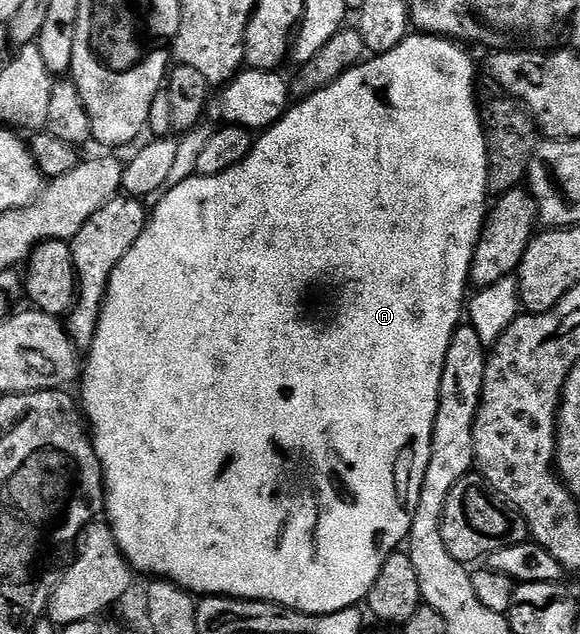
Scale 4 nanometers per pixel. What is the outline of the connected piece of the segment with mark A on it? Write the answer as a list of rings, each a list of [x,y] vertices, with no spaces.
[[[410,35],[403,43],[399,43],[399,47],[370,56],[360,65],[348,69],[338,81],[331,83],[323,91],[298,100],[297,106],[294,104],[289,107],[277,122],[254,140],[253,151],[247,159],[243,159],[243,163],[231,167],[231,171],[218,177],[194,175],[174,189],[165,189],[165,198],[148,214],[143,235],[135,239],[131,251],[127,251],[127,255],[123,255],[123,259],[115,267],[101,308],[93,346],[87,350],[83,376],[79,381],[79,401],[91,430],[93,446],[101,464],[101,474],[105,476],[104,512],[123,555],[138,574],[150,573],[150,578],[174,581],[180,589],[194,595],[274,601],[304,613],[334,613],[360,606],[368,598],[385,560],[406,544],[411,523],[415,519],[415,507],[419,507],[423,475],[431,459],[433,424],[439,403],[439,383],[443,379],[443,363],[447,359],[447,347],[453,333],[462,324],[463,314],[467,309],[465,288],[470,288],[471,285],[471,259],[475,255],[481,228],[485,226],[487,206],[491,201],[487,143],[481,129],[479,101],[478,98],[473,98],[473,61],[461,49],[464,48],[457,41],[446,40],[442,36]]]

